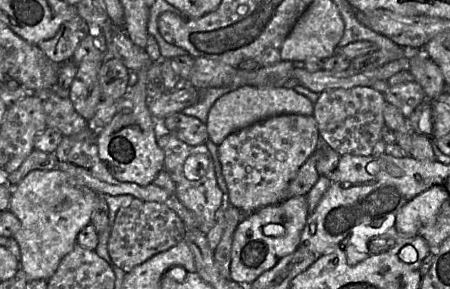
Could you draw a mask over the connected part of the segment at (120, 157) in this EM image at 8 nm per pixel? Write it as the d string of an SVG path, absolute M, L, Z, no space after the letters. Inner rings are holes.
M149 68L137 72L137 82L118 100L118 111L98 135L98 153L109 173L122 182L136 183L140 186L152 184L164 169L165 154L157 143L155 133L156 119L148 108L146 95L147 73Z

